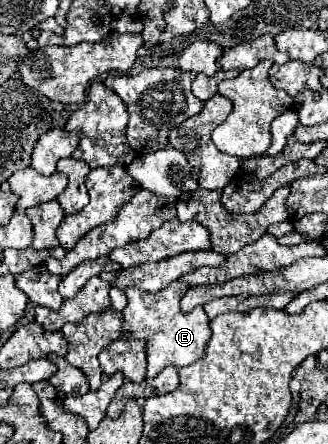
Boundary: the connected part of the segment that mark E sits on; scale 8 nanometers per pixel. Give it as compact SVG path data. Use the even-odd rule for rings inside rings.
M181 281L169 283L159 293L143 293L137 287L127 287L125 295L129 299L123 309L123 337L125 339L141 339L145 341L147 353L147 379L153 379L165 367L187 367L205 355L205 347L211 339L209 317L203 307L195 307L191 313L183 313L179 309L179 301L185 295L189 285Z

